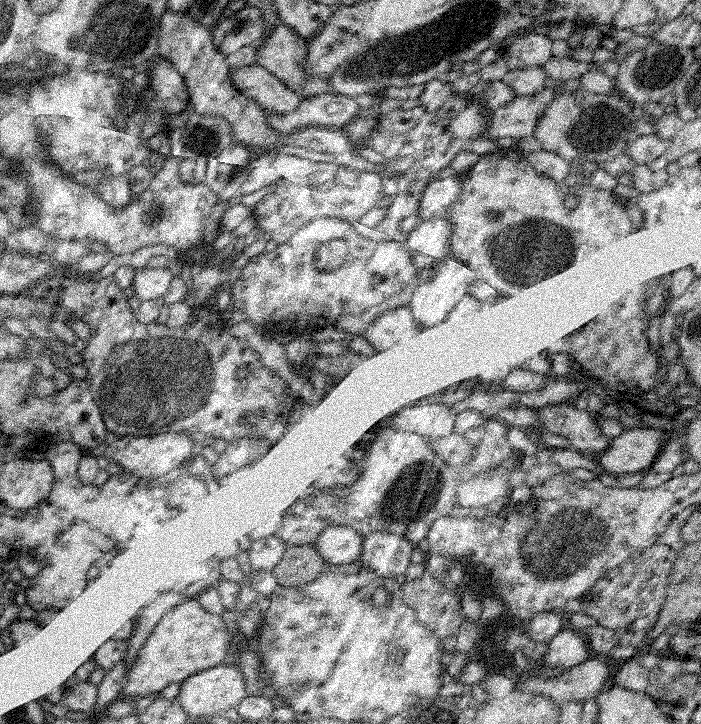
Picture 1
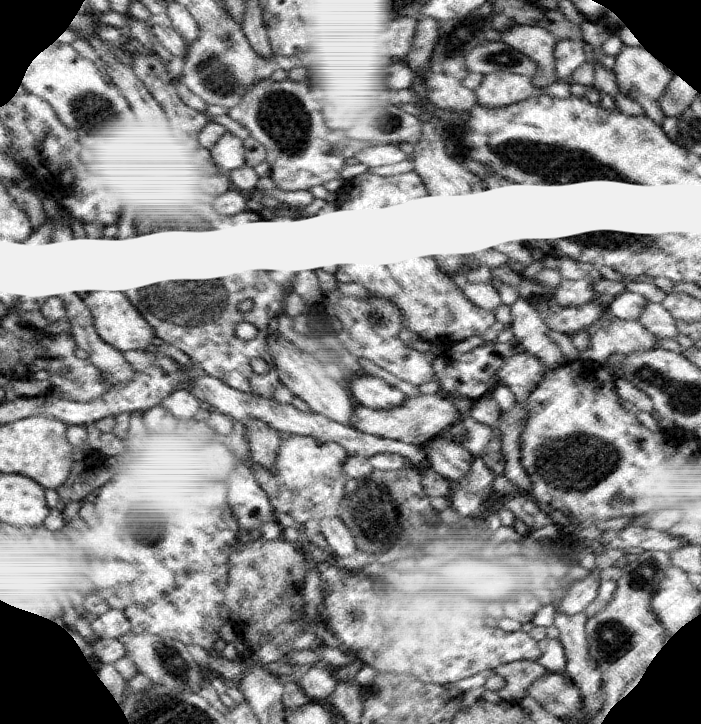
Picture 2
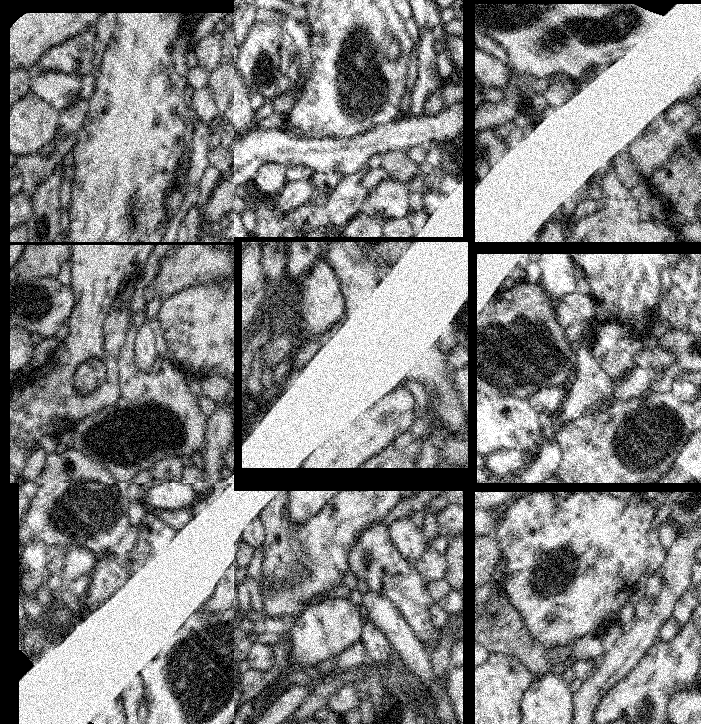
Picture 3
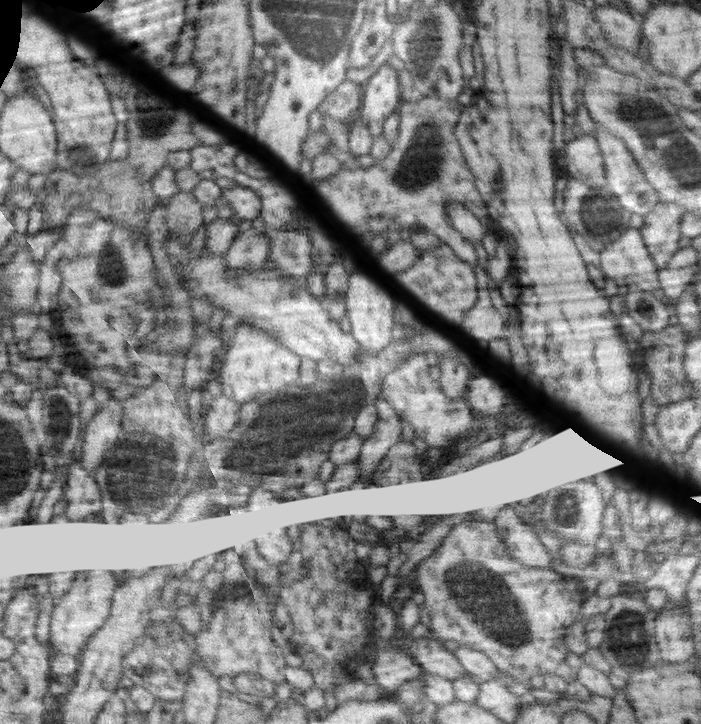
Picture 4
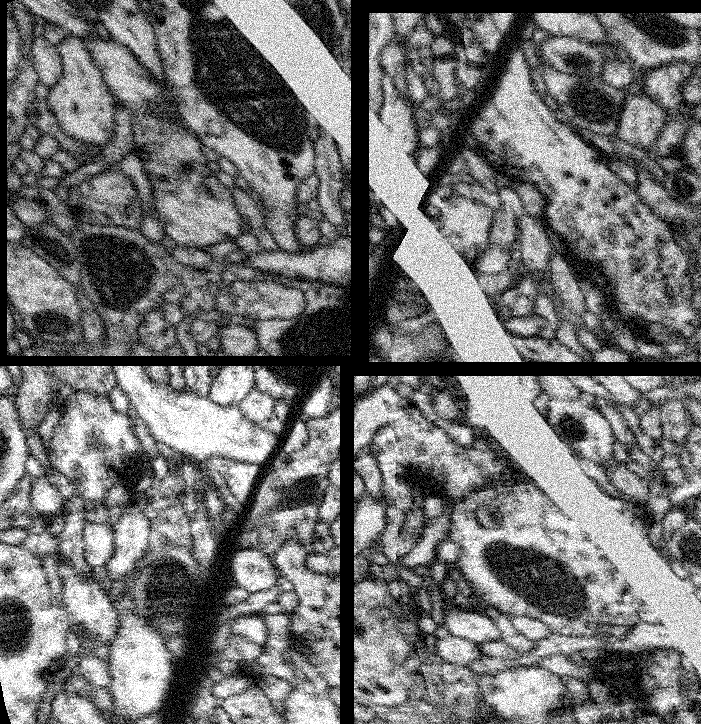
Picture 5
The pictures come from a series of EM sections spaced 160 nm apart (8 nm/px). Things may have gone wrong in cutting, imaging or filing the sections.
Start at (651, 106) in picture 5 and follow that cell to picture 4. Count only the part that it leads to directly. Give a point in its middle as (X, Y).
(626, 261)

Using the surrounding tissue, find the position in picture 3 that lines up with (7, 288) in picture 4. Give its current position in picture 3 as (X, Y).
(637, 644)

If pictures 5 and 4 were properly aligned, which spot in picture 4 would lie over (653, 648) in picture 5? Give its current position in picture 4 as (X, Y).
(583, 712)

